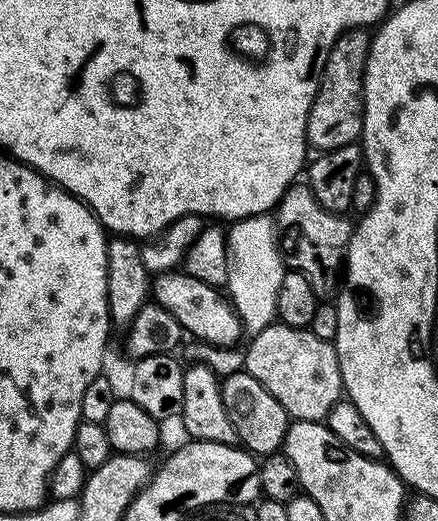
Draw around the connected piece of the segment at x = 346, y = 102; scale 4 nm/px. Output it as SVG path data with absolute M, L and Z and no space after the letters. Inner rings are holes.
M351 27L340 34L338 41L334 41L320 71L320 88L310 105L306 121L309 148L323 153L350 146L359 140L364 124L364 70L371 44L372 35L363 27Z

